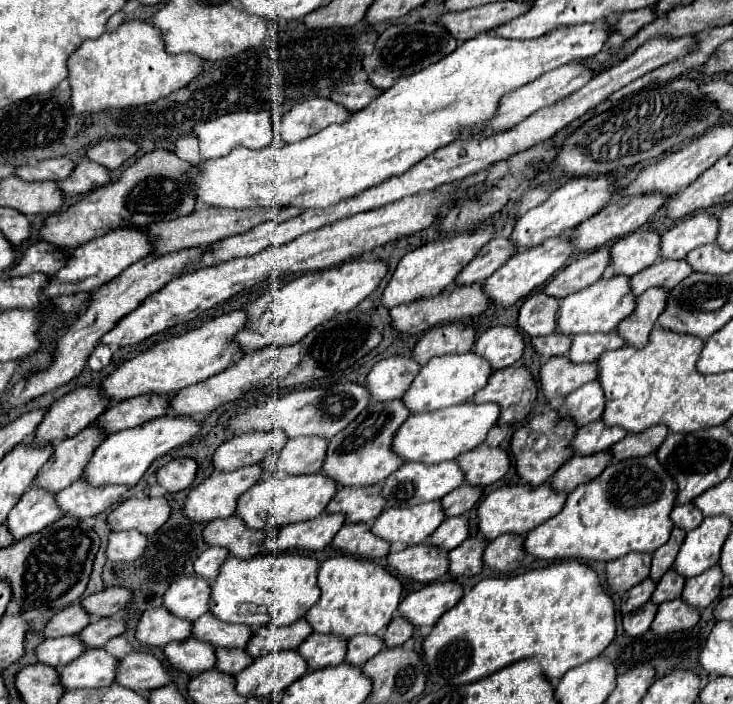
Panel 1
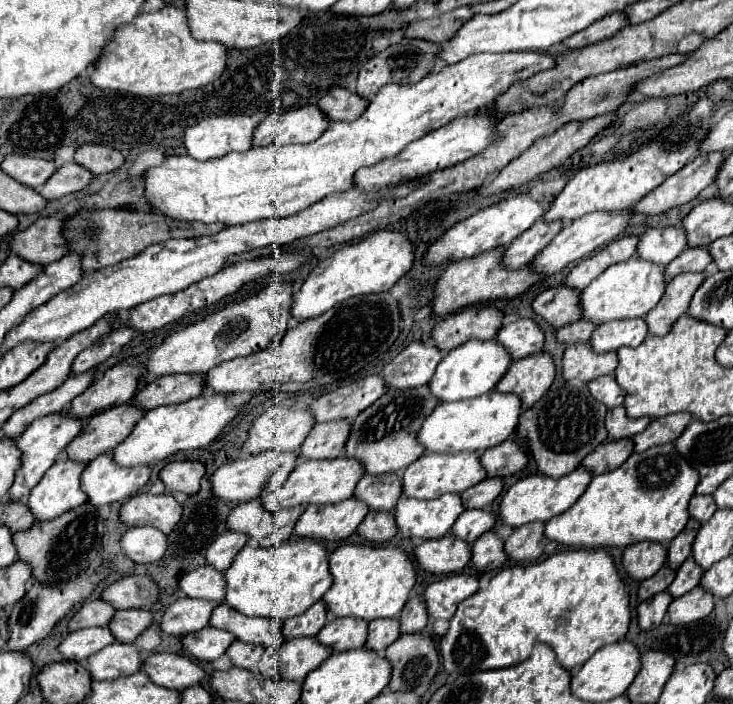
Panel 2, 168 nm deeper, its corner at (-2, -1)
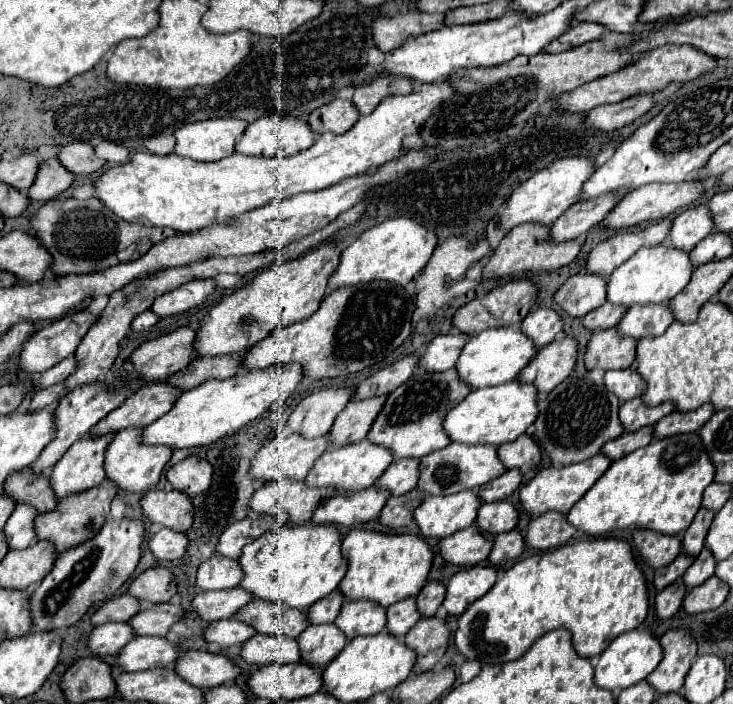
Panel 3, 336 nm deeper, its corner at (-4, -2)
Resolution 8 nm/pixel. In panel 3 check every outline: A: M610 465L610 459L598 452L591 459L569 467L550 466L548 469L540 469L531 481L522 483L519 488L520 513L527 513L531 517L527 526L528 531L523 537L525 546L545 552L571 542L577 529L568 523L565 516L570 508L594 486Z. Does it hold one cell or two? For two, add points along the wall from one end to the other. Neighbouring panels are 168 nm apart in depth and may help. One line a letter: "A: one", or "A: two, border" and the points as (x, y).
A: two, border (564, 516), (556, 510), (550, 510), (531, 518)

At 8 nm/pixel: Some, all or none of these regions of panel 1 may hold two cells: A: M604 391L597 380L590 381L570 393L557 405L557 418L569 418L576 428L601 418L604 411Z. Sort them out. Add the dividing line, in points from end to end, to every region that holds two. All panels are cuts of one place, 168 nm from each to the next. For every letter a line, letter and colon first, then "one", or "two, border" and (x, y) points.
A: one

